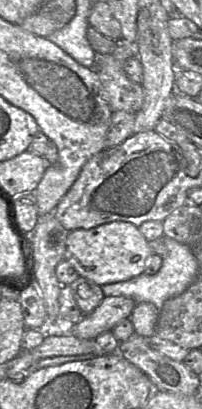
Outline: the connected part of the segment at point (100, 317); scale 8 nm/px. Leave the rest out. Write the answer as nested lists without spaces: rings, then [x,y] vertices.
[[[125,296],[104,297],[100,305],[76,323],[71,333],[84,340],[94,340],[100,334],[111,331],[121,320],[129,318],[136,301]]]

